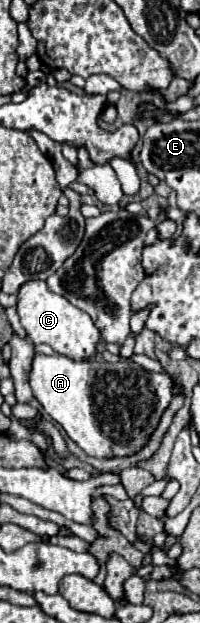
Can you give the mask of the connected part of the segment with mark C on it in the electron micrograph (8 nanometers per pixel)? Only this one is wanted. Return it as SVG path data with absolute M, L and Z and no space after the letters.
M28 281L18 291L18 315L22 321L22 327L26 329L28 339L34 345L46 343L56 353L66 355L74 361L88 361L98 357L98 343L102 341L102 331L94 325L90 315L86 315L82 309L74 307L66 297L48 291L44 281Z

